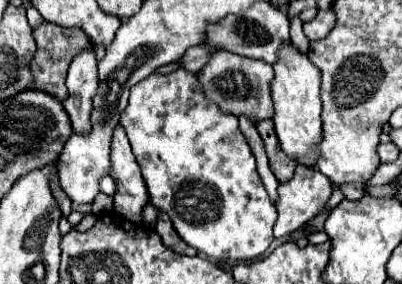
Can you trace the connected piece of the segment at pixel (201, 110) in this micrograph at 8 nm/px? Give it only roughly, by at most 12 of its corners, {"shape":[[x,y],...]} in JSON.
{"shape":[[153,73],[119,125],[151,203],[207,257],[277,221],[237,117]]}

